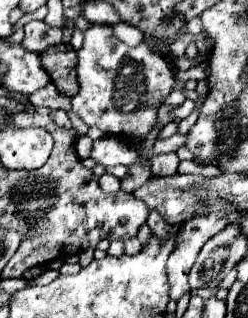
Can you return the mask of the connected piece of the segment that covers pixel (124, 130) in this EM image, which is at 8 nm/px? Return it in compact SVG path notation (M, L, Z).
M90 24L90 28L84 30L84 44L76 54L78 54L76 78L80 90L72 98L72 110L88 126L98 126L108 134L116 134L116 136L122 134L128 136L130 140L144 140L156 122L158 106L172 92L172 84L174 84L174 74L168 62L162 58L162 54L154 52L148 44L140 44L136 48L126 46L122 40L118 40L112 34L110 24Z

